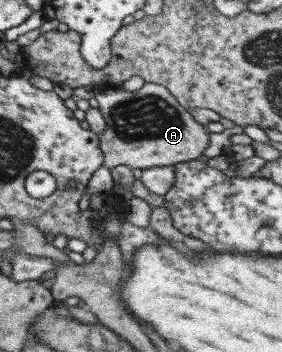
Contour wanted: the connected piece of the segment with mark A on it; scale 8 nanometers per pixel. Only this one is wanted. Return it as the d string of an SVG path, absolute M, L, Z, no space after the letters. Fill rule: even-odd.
M144 83L144 85L135 90L133 92L123 91L121 86L113 86L113 87L105 87L98 88L97 90L93 90L94 98L98 102L98 108L100 113L102 114L103 120L105 121L105 129L101 135L97 135L97 140L99 140L99 144L97 148L99 148L99 152L101 156L103 156L103 161L101 161L101 166L111 170L111 168L115 168L115 166L124 165L129 169L147 169L153 167L163 167L163 166L171 166L173 167L175 164L179 162L188 162L189 160L196 160L200 156L203 155L203 150L207 148L209 144L209 132L203 126L199 126L199 123L186 111L170 94L166 88L159 86L155 83Z

